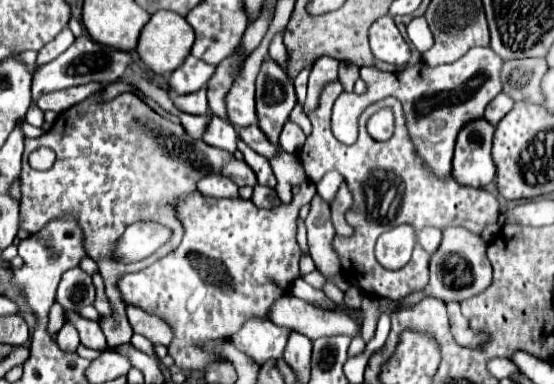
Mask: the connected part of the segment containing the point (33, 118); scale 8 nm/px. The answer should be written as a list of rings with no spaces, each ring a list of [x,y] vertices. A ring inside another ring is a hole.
[[[88,35],[78,37],[60,57],[56,57],[54,61],[50,61],[48,65],[40,67],[34,73],[34,79],[32,79],[32,105],[26,113],[26,123],[35,127],[41,127],[44,123],[44,112],[38,109],[38,105],[36,105],[38,97],[42,97],[44,93],[66,89],[66,87],[72,87],[76,83],[84,85],[84,83],[90,83],[90,81],[108,85],[108,83],[120,79],[130,65],[132,65],[132,57],[130,57],[128,51],[120,51],[120,49],[106,47],[106,45],[100,47],[98,43],[92,43],[92,39],[88,39]]]

